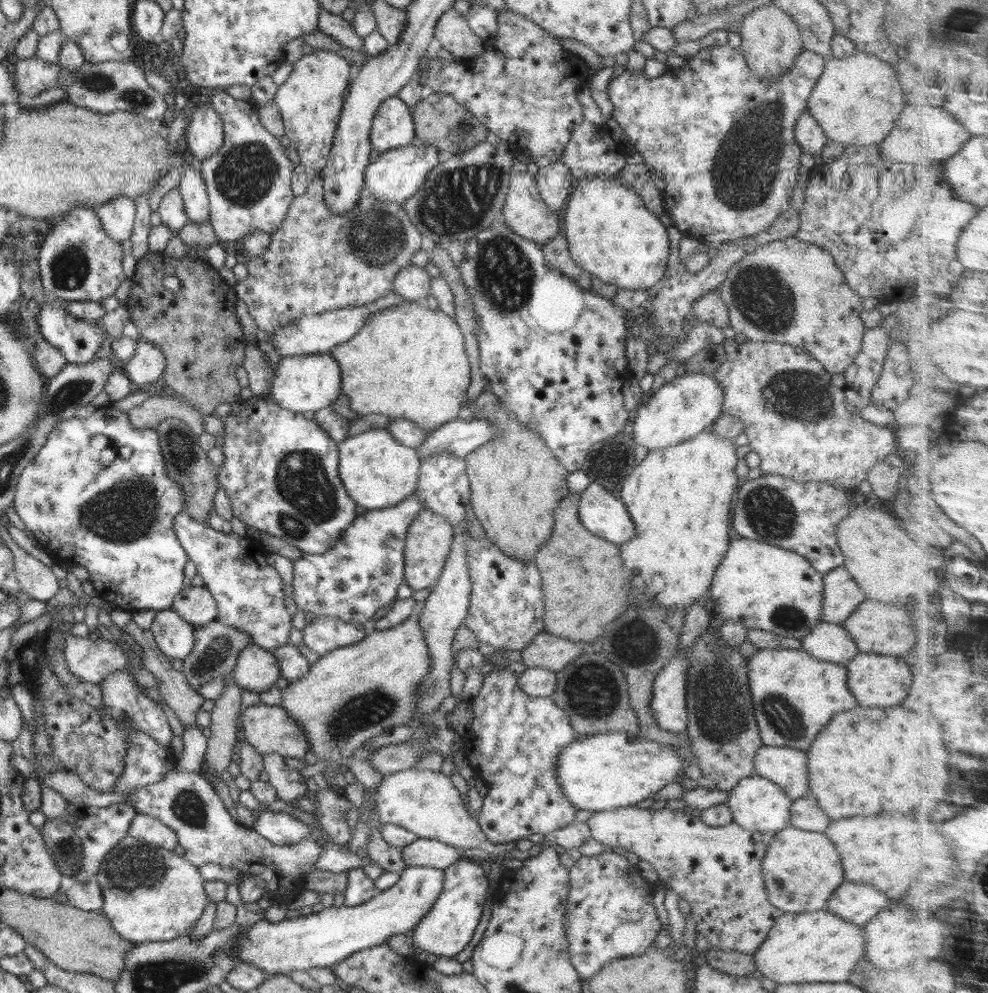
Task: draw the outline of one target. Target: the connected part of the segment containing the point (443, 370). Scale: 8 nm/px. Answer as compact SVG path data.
M403 300L390 308L383 308L372 315L364 327L360 329L360 333L352 336L348 342L339 344L332 348L329 352L330 356L339 364L341 370L341 390L344 395L349 398L349 405L352 410L355 410L359 415L365 414L385 414L392 416L394 419L406 419L417 424L422 430L433 431L441 424L454 420L458 416L460 409L465 406L466 391L470 386L470 363L464 349L464 337L460 331L456 320L446 316L442 311L434 311L429 309L425 302Z

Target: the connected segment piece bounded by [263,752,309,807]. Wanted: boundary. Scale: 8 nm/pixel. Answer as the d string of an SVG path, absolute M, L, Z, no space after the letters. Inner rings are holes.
M274 752L263 755L263 763L268 774L268 782L275 788L280 801L296 807L296 801L309 792L305 778L294 768L284 763L284 756Z

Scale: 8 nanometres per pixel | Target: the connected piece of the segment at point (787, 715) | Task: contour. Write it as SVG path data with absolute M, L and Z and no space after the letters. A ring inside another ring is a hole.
M801 648L758 649L748 659L748 685L760 739L766 746L807 751L832 716L858 706L848 689L845 666L818 660Z

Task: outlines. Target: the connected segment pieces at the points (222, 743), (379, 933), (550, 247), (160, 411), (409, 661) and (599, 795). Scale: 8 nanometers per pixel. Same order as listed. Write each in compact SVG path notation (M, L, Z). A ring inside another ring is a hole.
M228 682L226 688L220 698L216 700L216 704L211 711L212 724L209 728L212 731L212 736L207 739L207 749L204 755L204 762L207 763L207 767L202 768L201 774L208 779L208 782L213 784L214 790L218 793L218 797L224 802L224 807L226 811L230 812L230 816L234 816L235 804L232 804L232 797L230 783L226 778L226 770L230 762L232 762L232 754L234 752L234 743L237 741L238 734L238 717L241 716L240 708L241 706L241 694L243 690L238 687L235 682Z
M429 866L406 867L396 884L356 906L324 908L320 912L295 919L271 923L262 919L253 924L238 940L235 956L273 975L288 975L292 970L307 971L314 966L326 967L339 963L353 952L386 945L388 938L411 932L429 911L440 894L444 871Z
M559 234L544 243L544 261L550 268L559 270L564 276L571 278L585 291L590 291L591 274L580 268L570 257L568 240L564 234Z
M154 394L140 405L127 411L132 426L137 429L154 429L160 421L167 418L179 418L185 422L194 434L205 432L203 415L194 409L189 401L179 396Z
M415 613L392 628L375 629L356 644L326 653L310 666L306 676L290 681L282 691L282 708L304 729L310 743L309 750L314 752L317 760L341 765L372 738L412 722L413 710L418 704L418 686L432 668L429 648L417 618L418 613Z
M624 732L578 735L562 749L557 760L556 776L562 793L580 810L607 811L626 808L650 798L667 784L678 782L683 769L690 765L667 744L648 741L640 734Z

